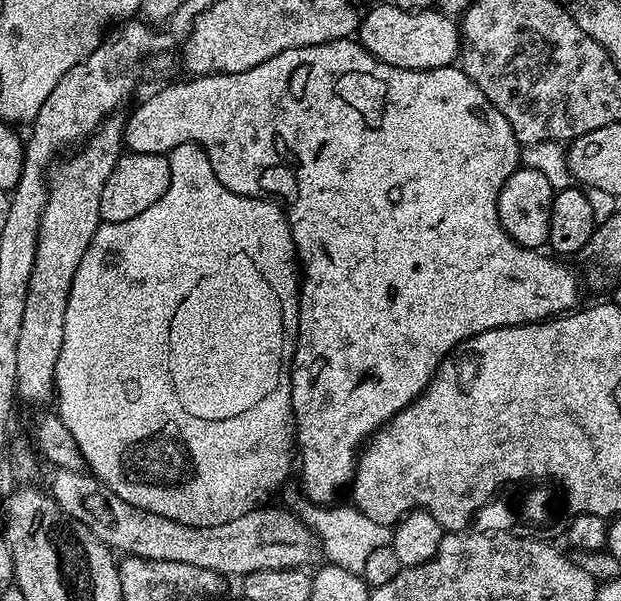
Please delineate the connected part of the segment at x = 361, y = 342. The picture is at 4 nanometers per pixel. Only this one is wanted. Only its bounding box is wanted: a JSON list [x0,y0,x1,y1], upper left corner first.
[122,39,580,506]

